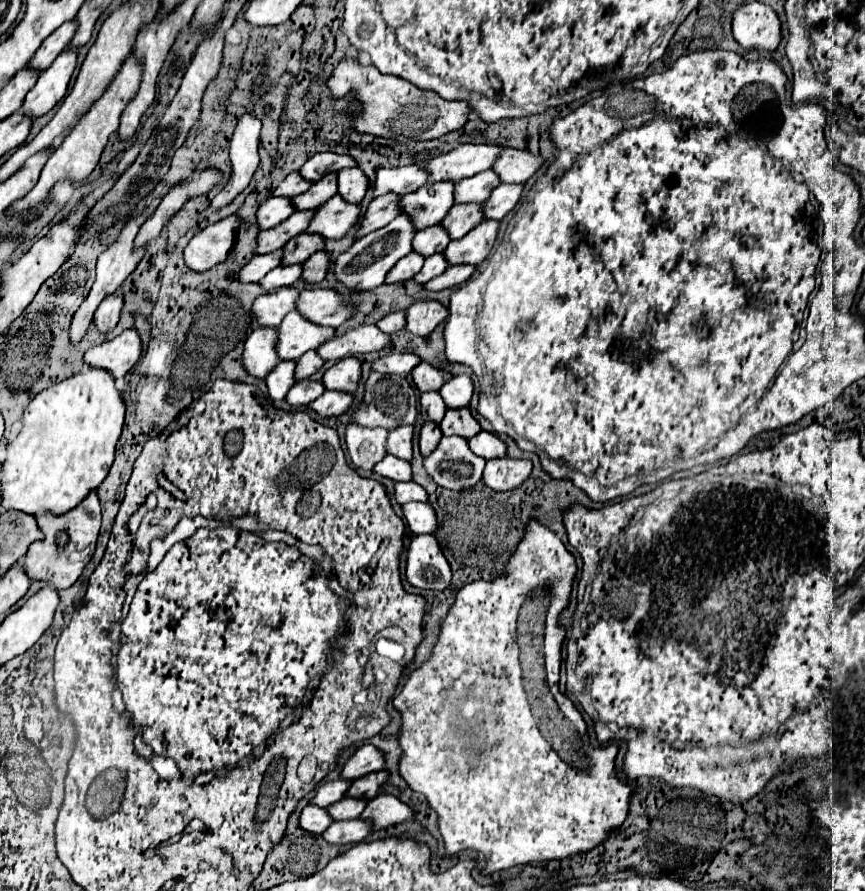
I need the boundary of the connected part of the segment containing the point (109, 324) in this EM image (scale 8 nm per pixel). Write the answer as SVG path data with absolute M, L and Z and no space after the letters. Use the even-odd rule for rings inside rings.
M115 291L111 295L107 295L101 305L97 307L95 311L95 325L99 331L103 333L109 333L111 329L115 329L117 321L119 321L119 313L123 309L123 293L121 291Z

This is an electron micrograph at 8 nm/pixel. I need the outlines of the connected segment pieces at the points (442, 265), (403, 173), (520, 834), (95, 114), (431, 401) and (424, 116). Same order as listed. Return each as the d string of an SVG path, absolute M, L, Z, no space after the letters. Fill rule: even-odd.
M435 253L435 255L431 255L431 257L427 257L427 259L425 259L423 269L413 277L413 281L417 281L419 285L425 285L429 279L433 279L433 277L441 275L447 267L449 267L449 265L447 265L445 257L443 257L441 253Z
M415 163L415 165L407 165L407 167L397 167L397 169L379 169L377 171L377 179L371 187L371 195L381 197L385 193L395 193L399 197L417 191L421 185L425 185L423 173L419 173L419 169L423 169L423 163Z
M531 519L531 521L527 523L527 527L525 527L523 539L517 543L517 549L513 551L513 555L511 555L509 563L505 565L505 571L503 571L501 577L497 577L497 579L493 579L493 581L471 581L471 583L465 583L465 585L457 591L455 603L451 605L447 617L445 617L445 619L441 621L441 625L439 625L439 639L437 639L437 643L435 643L433 651L431 651L431 657L429 657L419 669L415 669L415 671L409 675L409 679L407 679L407 683L403 685L401 693L393 699L393 705L395 705L395 709L401 713L401 721L403 721L403 723L401 723L401 731L399 731L399 735L397 735L397 741L399 741L399 747L401 747L401 759L399 759L399 773L401 773L401 777L407 781L407 785L409 785L413 791L423 793L423 795L427 797L429 805L437 811L437 827L439 827L439 833L441 833L443 843L445 843L445 857L451 857L451 855L455 855L455 853L459 853L459 851L465 851L465 849L473 849L473 851L485 855L487 865L485 865L483 871L481 871L483 875L489 875L489 873L499 871L499 869L509 869L509 867L513 867L513 865L527 865L527 863L547 861L547 859L565 859L565 857L575 855L575 853L591 851L591 849L595 849L597 845L601 845L601 843L609 837L611 831L619 829L619 827L623 825L623 821L627 819L627 813L629 813L629 799L631 799L631 795L635 793L635 787L633 787L633 785L621 783L619 777L617 777L617 773L615 773L615 757L617 757L619 750L618 745L614 743L599 748L593 748L589 744L589 741L587 741L585 733L583 733L583 731L587 731L587 725L585 725L581 713L575 709L575 705L573 705L565 695L561 695L561 691L559 691L557 685L551 685L551 693L555 695L555 701L557 701L559 709L563 711L565 719L569 719L571 727L559 727L559 733L555 733L555 741L543 737L543 735L539 733L539 729L537 729L537 723L535 723L533 715L531 715L529 701L527 701L527 693L525 693L523 683L521 683L523 677L521 677L519 647L517 647L517 637L515 637L515 625L517 625L519 607L521 607L523 601L527 599L529 591L533 591L533 589L537 589L537 587L541 587L541 585L545 585L545 583L551 584L551 605L549 606L549 611L547 611L545 620L546 627L543 653L545 653L545 666L560 666L561 646L563 640L566 638L566 629L557 626L557 618L559 613L561 613L569 603L571 585L576 571L575 557L573 557L569 551L565 551L565 545L561 543L561 539L559 539L551 529L547 529L545 525L541 525L539 521ZM467 687L472 687L472 693L461 697L461 693L463 693ZM459 697L461 697L461 709L459 709L459 715L457 715L457 725L471 725L471 721L488 719L490 724L495 724L497 732L494 734L498 735L501 733L501 743L495 743L495 745L493 745L489 751L485 751L485 753L477 753L477 755L481 755L481 761L461 761L461 751L467 751L467 749L463 747L463 741L461 741L463 731L453 731L453 729L449 727L449 721L451 721L451 717L453 717L453 711L455 711L455 705L457 705ZM495 749L497 749L497 759L493 761L493 759L489 759L489 753L495 751Z
M131 53L119 73L115 75L115 79L109 83L109 87L105 89L105 93L91 105L91 109L79 119L79 123L73 127L73 131L65 137L63 145L59 149L55 149L49 157L49 161L45 163L43 171L41 171L41 177L37 181L37 185L19 201L15 201L11 205L11 213L19 213L19 211L25 211L29 207L35 207L37 203L41 203L47 193L51 191L51 187L57 183L57 181L63 181L63 179L69 179L69 181L85 181L89 177L89 173L97 167L99 163L99 157L107 145L107 139L111 137L111 133L117 131L119 127L119 117L123 113L123 109L127 107L127 103L135 97L137 89L139 89L139 83L141 83L141 69L143 69L143 61L139 61L139 57L135 53Z
M435 391L421 393L419 405L421 405L421 415L427 417L429 421L433 421L433 423L439 423L443 419L443 413L447 411L447 407L443 405L443 399Z
M343 59L333 69L331 77L327 77L327 87L333 99L353 97L361 105L359 117L351 121L351 129L357 133L367 133L385 139L413 139L429 141L439 139L451 131L461 129L469 121L469 113L473 111L463 101L443 101L433 91L423 91L413 83L395 75L379 73L373 65L362 65L355 59Z

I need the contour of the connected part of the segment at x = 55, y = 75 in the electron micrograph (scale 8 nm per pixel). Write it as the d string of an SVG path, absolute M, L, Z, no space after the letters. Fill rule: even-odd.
M65 49L51 63L51 67L39 75L35 87L27 93L19 113L37 119L47 111L51 111L65 97L75 63L77 63L77 51Z

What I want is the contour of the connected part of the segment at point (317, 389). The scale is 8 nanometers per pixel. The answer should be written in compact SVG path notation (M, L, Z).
M303 379L303 381L295 383L295 385L289 389L285 401L287 401L289 405L293 405L293 407L295 407L295 405L309 405L309 401L315 401L323 391L325 391L325 389L323 389L323 383L321 383L321 381Z

